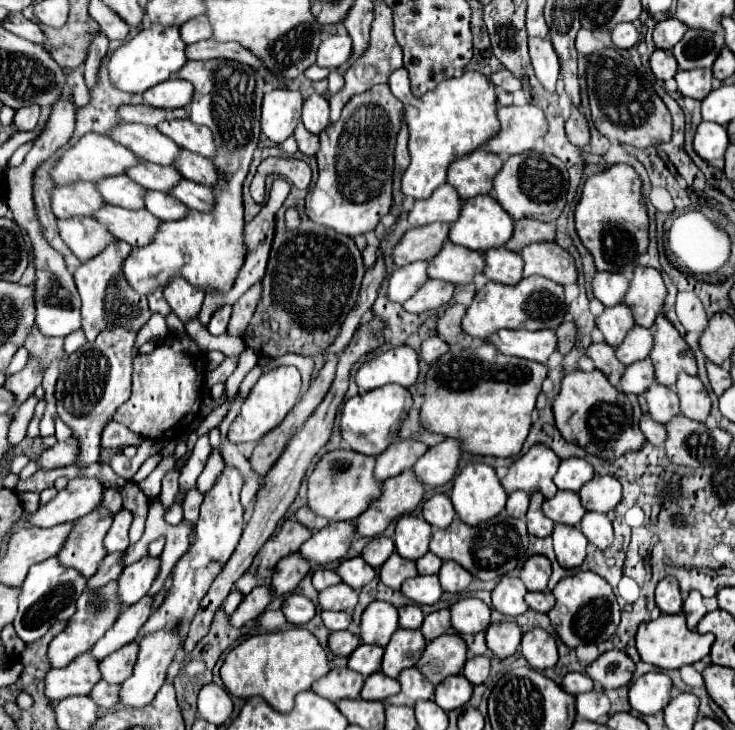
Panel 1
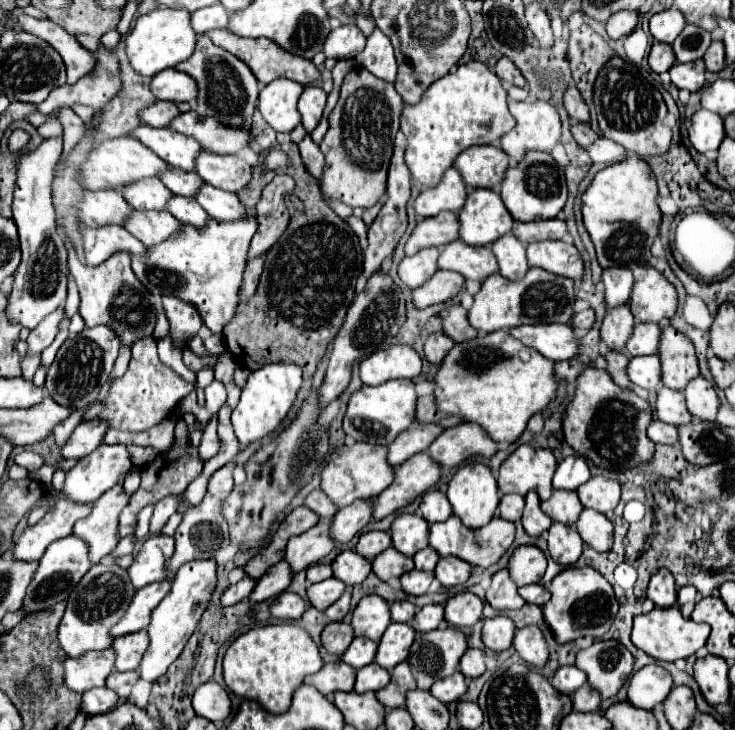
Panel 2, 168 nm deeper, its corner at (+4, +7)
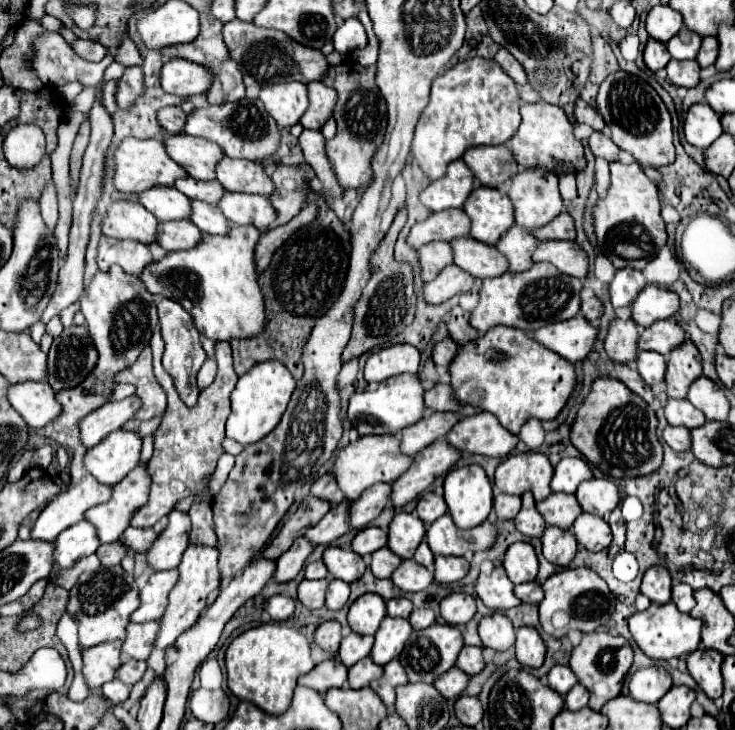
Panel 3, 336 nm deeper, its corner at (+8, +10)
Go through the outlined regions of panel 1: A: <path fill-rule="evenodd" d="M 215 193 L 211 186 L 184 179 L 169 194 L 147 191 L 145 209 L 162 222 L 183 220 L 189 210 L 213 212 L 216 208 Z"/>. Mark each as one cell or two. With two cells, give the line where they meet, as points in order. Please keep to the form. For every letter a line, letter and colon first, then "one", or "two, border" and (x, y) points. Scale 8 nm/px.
A: two, border (169, 193), (174, 195), (189, 209)

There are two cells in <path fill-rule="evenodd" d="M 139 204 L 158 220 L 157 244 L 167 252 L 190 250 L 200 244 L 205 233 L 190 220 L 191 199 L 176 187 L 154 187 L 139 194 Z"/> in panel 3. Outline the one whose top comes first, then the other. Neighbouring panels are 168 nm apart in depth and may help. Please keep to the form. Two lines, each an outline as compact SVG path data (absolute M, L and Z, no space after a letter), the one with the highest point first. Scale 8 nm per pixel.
M154 187L139 194L139 204L161 222L188 220L191 213L191 199L176 187Z
M190 219L158 223L157 244L168 253L190 250L199 245L204 236Z

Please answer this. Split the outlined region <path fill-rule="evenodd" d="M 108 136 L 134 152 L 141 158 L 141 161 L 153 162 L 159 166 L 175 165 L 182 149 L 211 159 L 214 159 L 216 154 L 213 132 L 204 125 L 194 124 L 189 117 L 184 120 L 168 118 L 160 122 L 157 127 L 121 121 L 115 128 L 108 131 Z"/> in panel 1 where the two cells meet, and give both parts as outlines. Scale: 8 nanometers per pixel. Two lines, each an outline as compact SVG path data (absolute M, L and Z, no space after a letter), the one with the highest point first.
M189 117L184 120L168 118L160 122L157 128L162 134L174 140L180 148L214 159L216 146L210 128L194 124Z
M121 121L108 131L108 136L134 152L141 161L153 162L159 166L175 165L183 149L157 127L140 123Z

